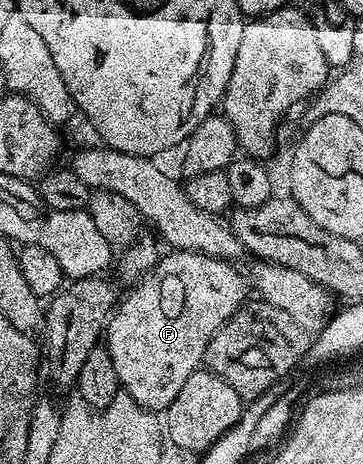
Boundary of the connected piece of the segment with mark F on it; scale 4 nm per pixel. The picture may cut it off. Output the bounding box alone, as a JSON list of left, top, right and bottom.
[106,250,246,412]

